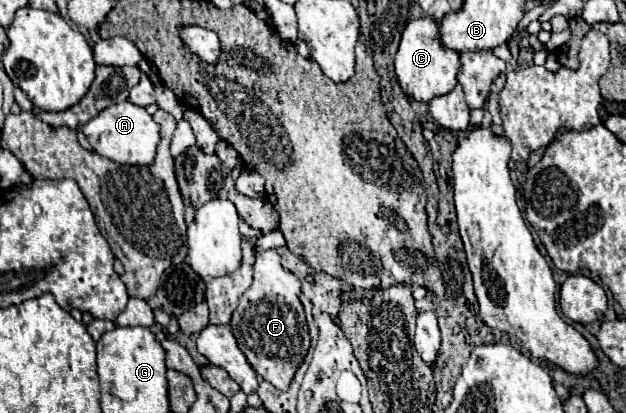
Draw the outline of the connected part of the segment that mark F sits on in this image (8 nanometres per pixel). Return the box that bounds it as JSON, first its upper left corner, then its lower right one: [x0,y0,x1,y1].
[231,249,311,389]

